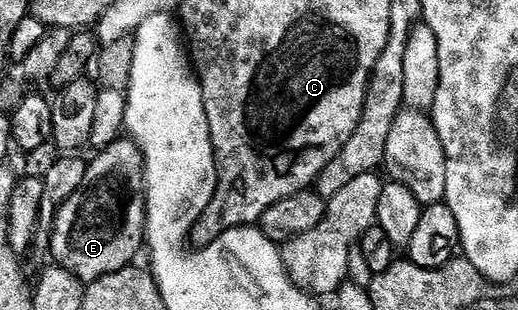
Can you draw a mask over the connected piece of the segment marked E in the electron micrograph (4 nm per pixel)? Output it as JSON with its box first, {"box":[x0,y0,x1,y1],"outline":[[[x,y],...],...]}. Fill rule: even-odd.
{"box":[50,140,146,284],"outline":[[[117,140],[97,151],[94,159],[89,159],[84,180],[80,188],[65,203],[58,207],[52,219],[54,231],[50,234],[50,254],[55,263],[72,273],[83,284],[95,282],[106,274],[131,265],[142,250],[146,237],[146,187],[144,185],[144,163],[142,152],[133,140]]]}

